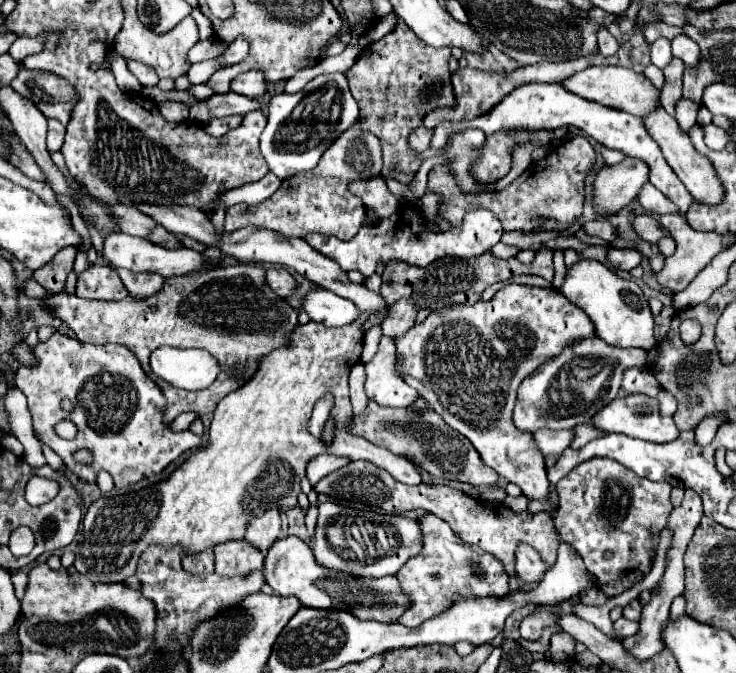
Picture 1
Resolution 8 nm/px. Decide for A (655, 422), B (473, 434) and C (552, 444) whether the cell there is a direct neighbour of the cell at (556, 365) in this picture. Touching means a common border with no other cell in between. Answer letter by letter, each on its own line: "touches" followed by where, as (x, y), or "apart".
A: touches (603, 407)
B: touches (531, 373)
C: touches (552, 429)

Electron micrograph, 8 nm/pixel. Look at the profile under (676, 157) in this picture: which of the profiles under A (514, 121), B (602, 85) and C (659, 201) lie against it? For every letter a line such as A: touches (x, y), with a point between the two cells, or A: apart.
A: touches (665, 160)
B: touches (652, 111)
C: apart

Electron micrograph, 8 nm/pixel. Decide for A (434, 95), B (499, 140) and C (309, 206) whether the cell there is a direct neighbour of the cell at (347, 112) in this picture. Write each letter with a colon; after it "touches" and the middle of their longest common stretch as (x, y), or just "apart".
A: touches (351, 94)
B: apart
C: touches (323, 152)

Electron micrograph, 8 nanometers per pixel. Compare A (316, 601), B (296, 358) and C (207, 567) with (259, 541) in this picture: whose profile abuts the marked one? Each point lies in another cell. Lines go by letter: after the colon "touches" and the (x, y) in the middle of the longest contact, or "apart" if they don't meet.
A: touches (271, 546)
B: touches (259, 515)
C: apart

